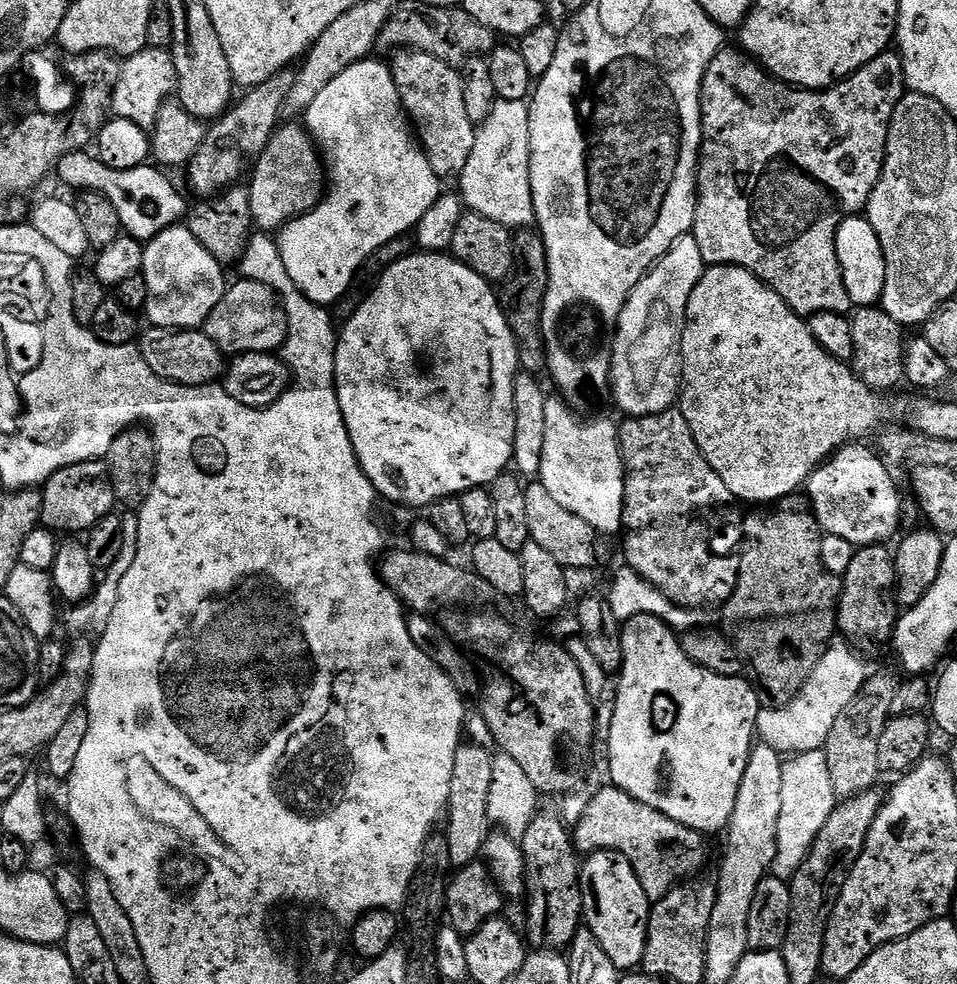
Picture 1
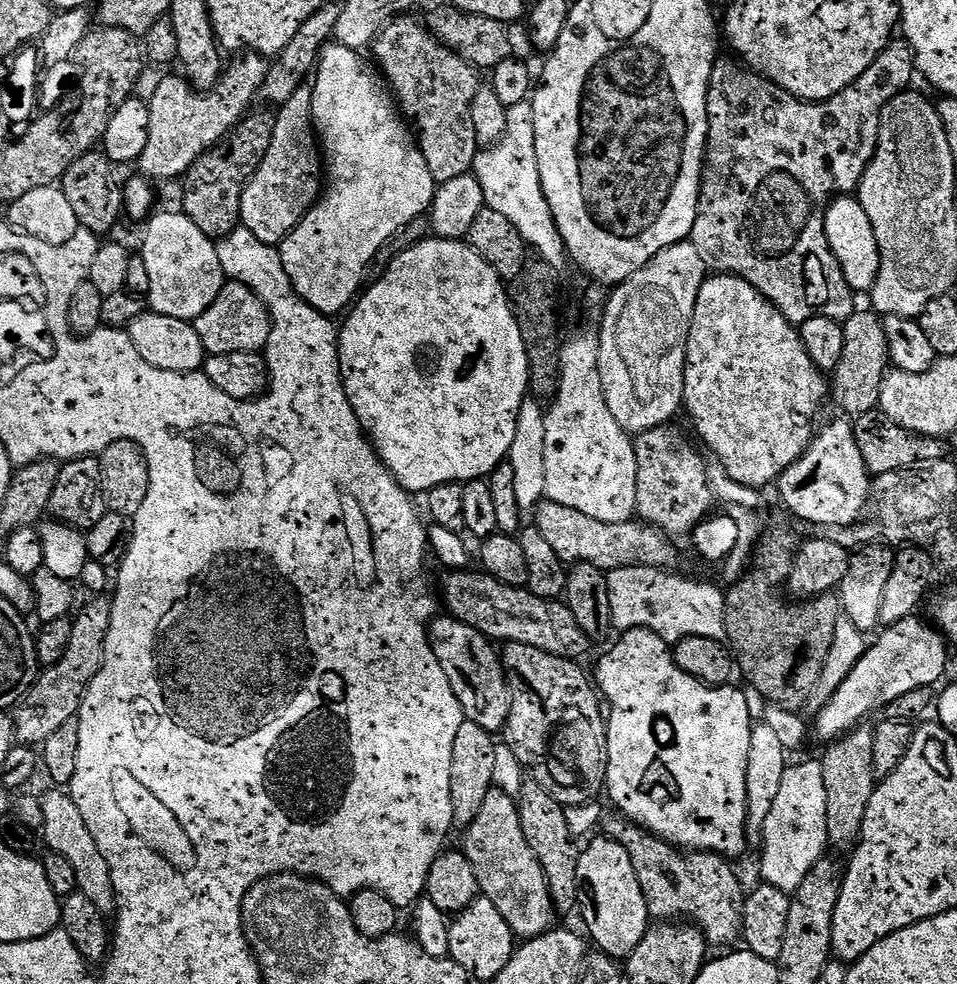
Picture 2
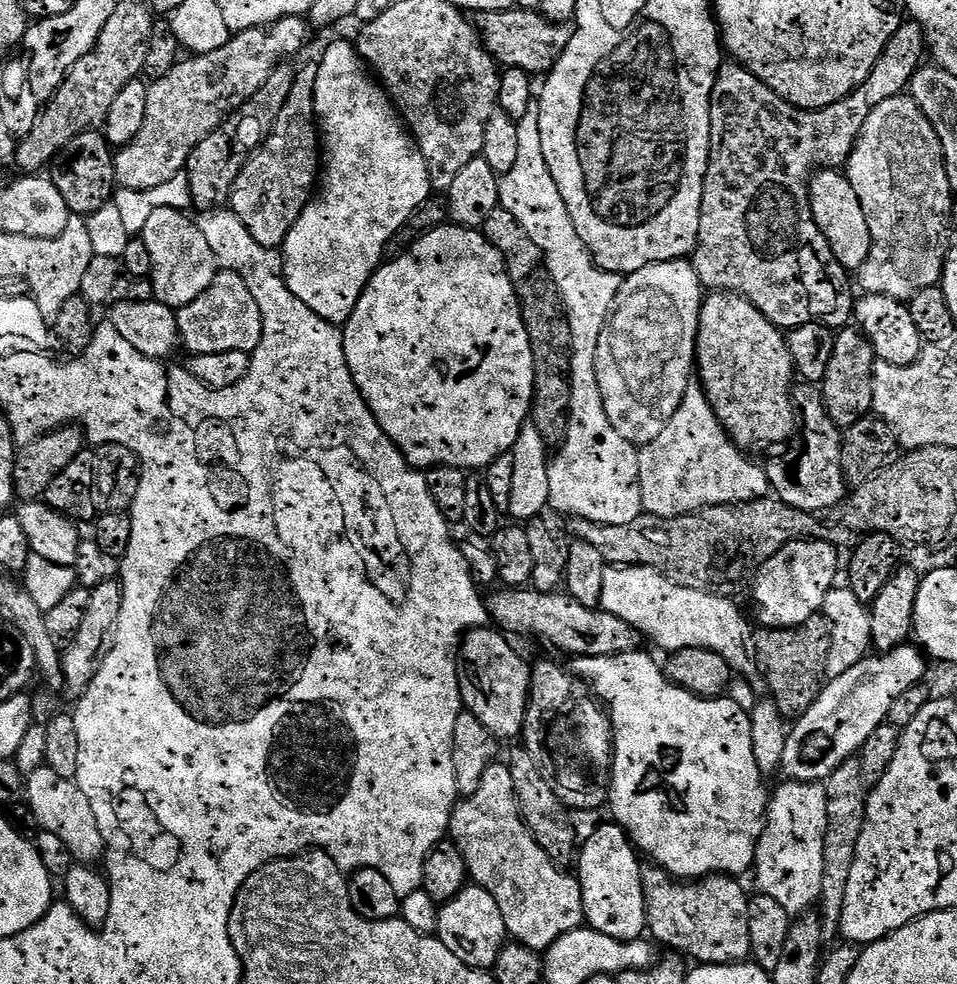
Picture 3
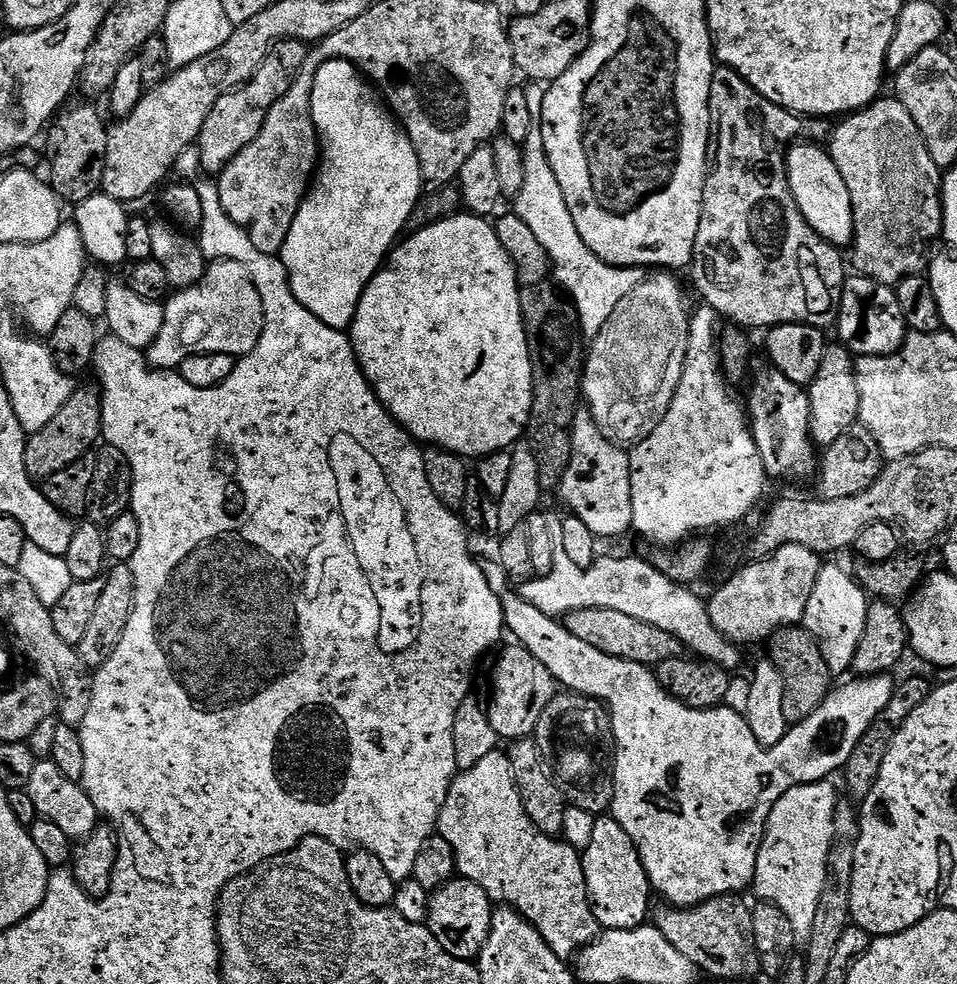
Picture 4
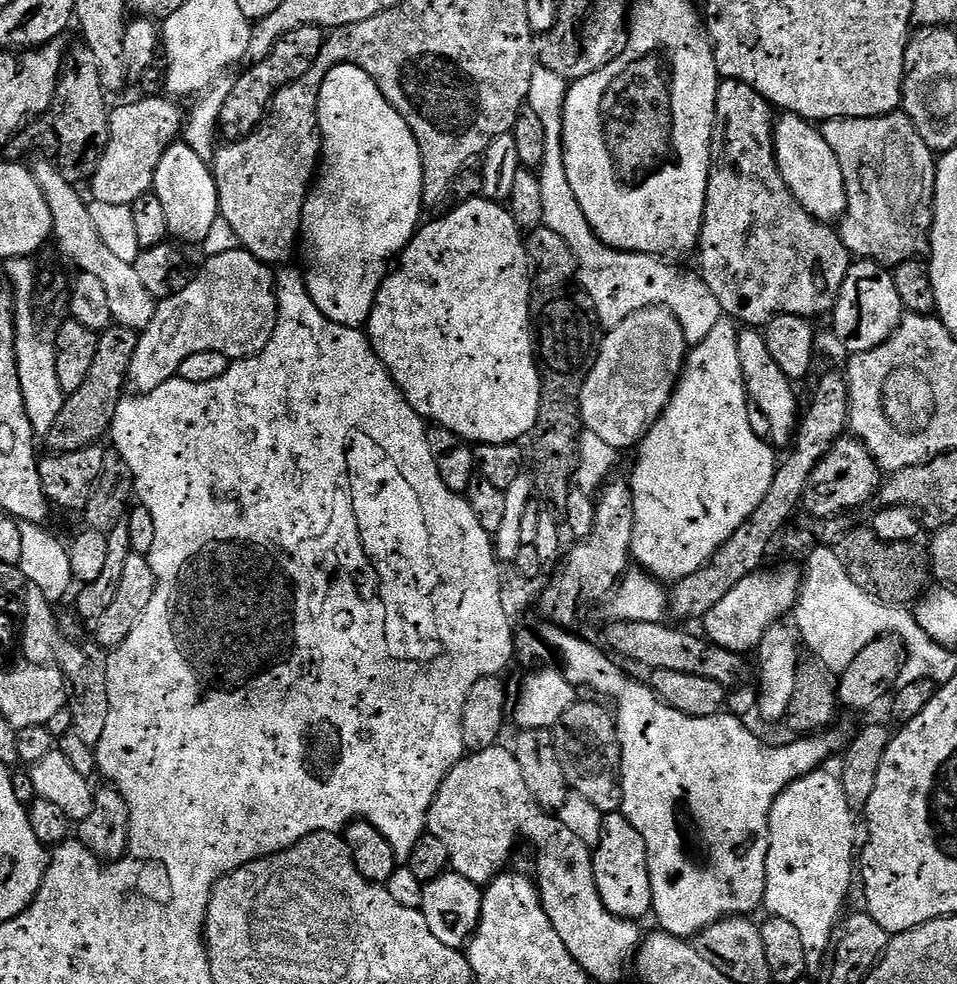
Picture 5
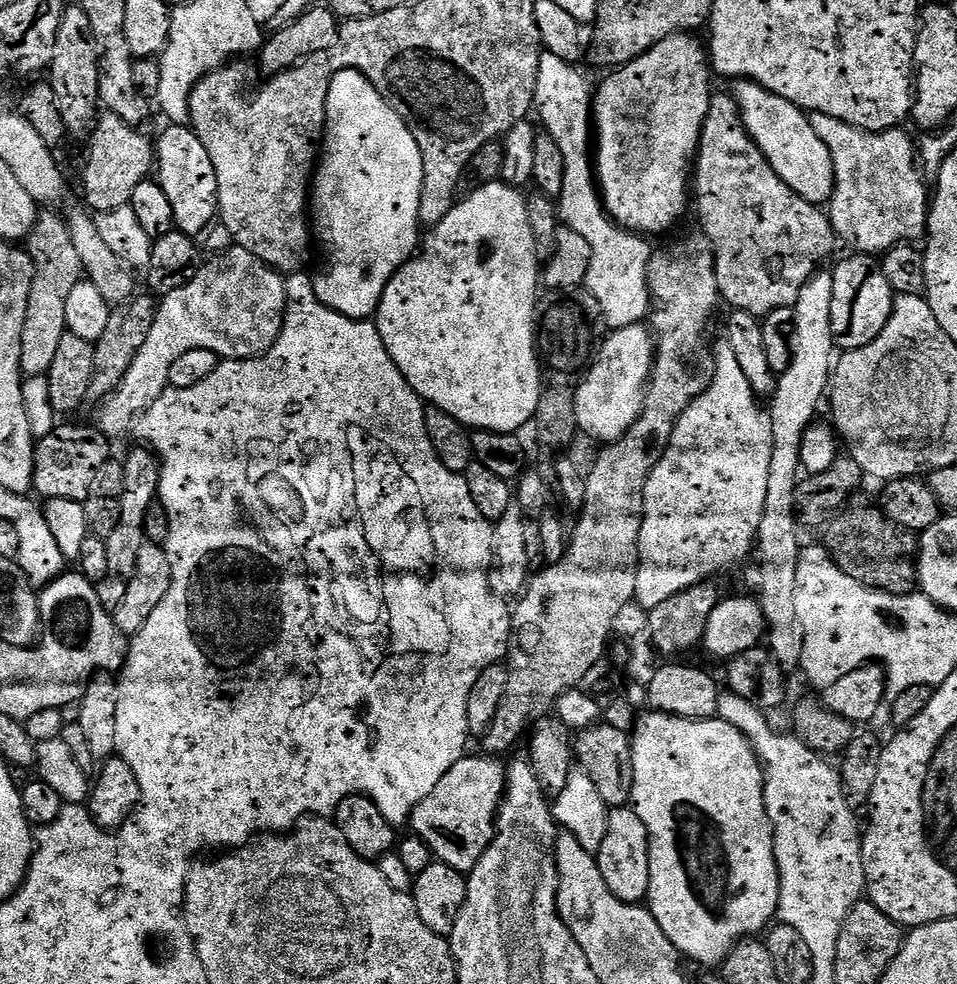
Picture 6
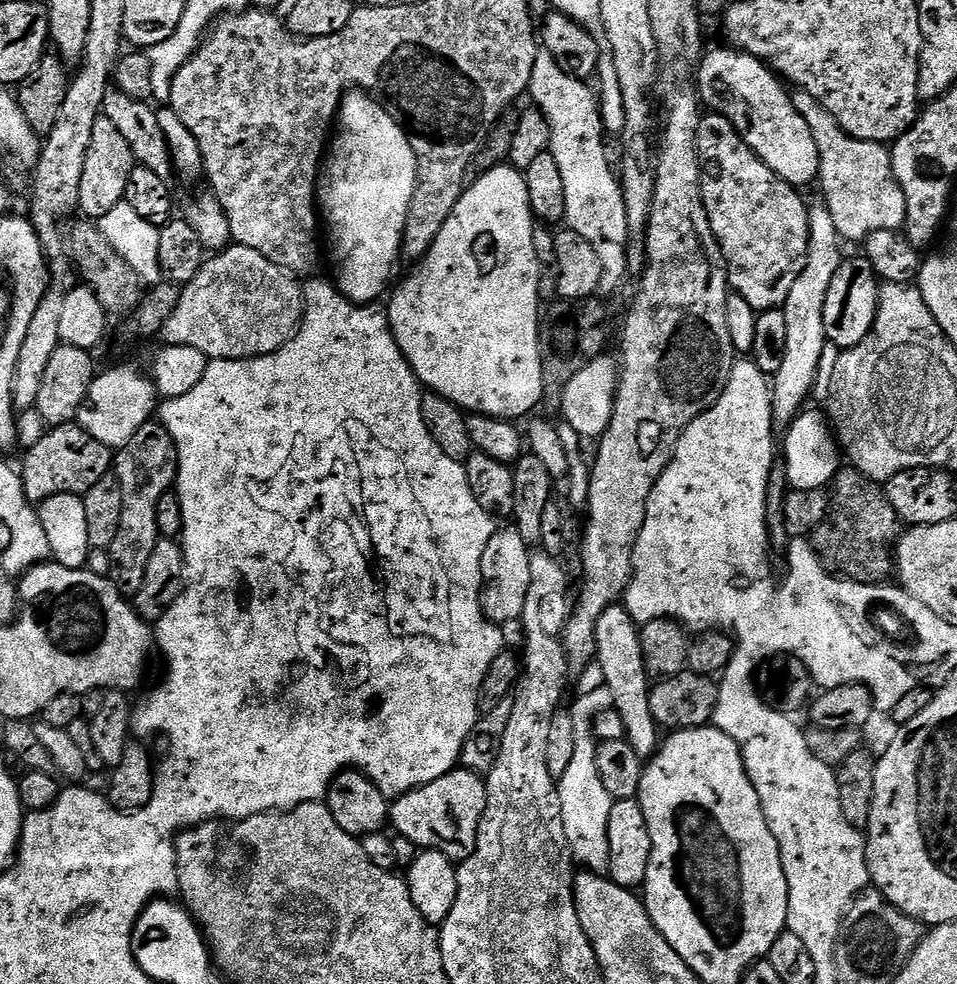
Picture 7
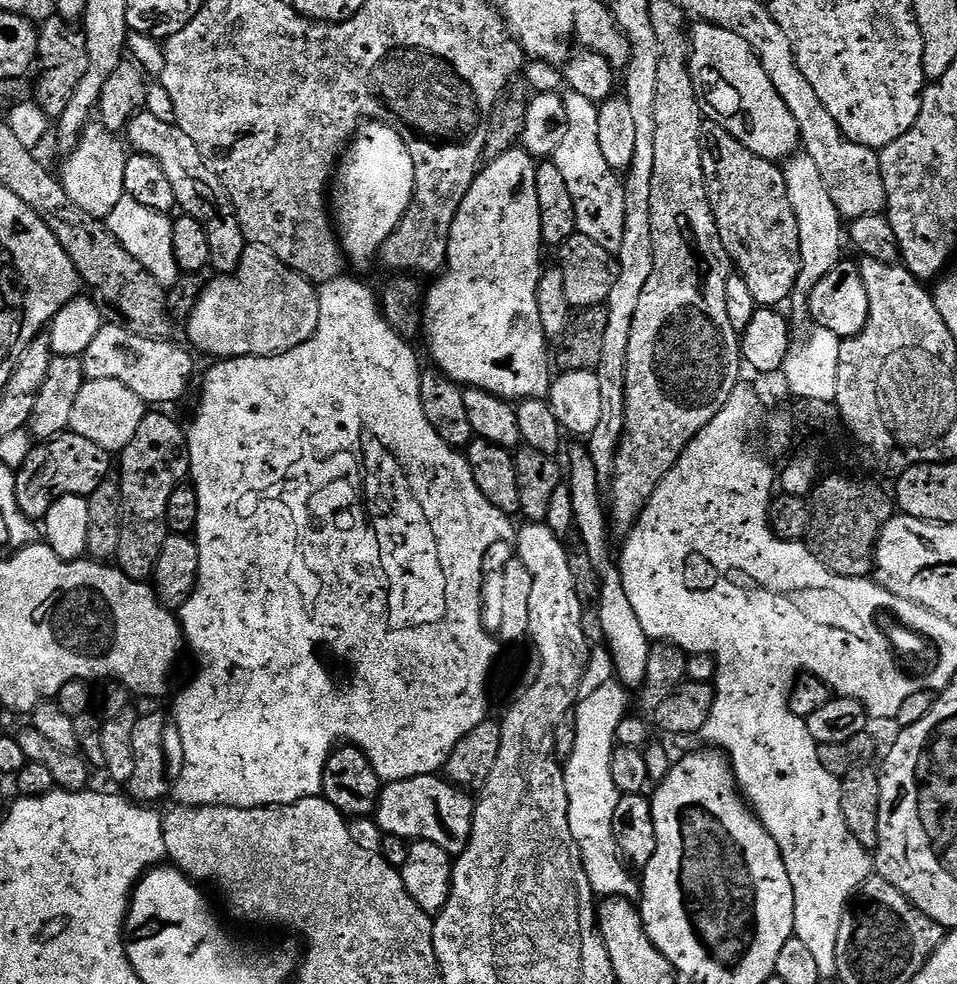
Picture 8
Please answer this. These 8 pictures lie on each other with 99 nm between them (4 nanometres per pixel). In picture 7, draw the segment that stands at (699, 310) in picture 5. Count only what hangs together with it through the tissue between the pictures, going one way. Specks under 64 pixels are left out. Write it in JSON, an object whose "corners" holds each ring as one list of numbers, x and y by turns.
{"corners":[[539,49,536,54,531,80,528,83,528,96,531,97,537,111,547,120,549,131,549,151,554,162,558,162,558,170,562,170,562,186,564,187,565,212,563,219,573,232,582,234,590,246,594,246,594,254,598,254,598,262,602,264,599,291,612,292,620,284,624,275,629,275,628,267,628,223,626,222,626,202,620,189,617,173,608,165,608,156,600,149,600,136,605,135,604,123,600,117,600,101,597,93,588,89,583,80,574,78,562,70,554,62,553,56,546,50]]}

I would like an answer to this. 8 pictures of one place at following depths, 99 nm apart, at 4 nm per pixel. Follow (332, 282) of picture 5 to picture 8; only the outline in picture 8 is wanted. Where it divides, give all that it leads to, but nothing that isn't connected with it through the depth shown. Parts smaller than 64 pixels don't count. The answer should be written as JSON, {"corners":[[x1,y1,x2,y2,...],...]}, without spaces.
{"corners":[[375,122,365,123,363,127,357,131,356,135,352,137,350,141,350,147,346,152,346,161,347,160,348,165,345,166,344,173,342,173,343,168,339,173,339,176,341,175,340,181,338,181,338,176,338,179,334,184,334,192,336,188,336,204,334,200,334,228,338,233,340,247,344,249,345,257,347,257,351,263,353,260,353,262,356,264,368,264,372,259,375,261,377,257,379,257,380,249,384,247,386,238,390,238,390,234,394,234,396,232,397,226,402,222,402,218,410,206,412,195,414,194,414,162,410,158,410,150,406,150,406,142,402,142,402,138,398,138,398,134,394,130,390,130,390,126,386,126,385,124,378,124]]}

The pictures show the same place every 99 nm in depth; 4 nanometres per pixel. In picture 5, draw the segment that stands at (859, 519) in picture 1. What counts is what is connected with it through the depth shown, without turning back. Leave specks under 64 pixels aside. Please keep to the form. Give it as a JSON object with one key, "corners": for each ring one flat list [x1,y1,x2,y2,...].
{"corners":[[748,326,740,332,738,362,742,362,742,378,748,395,750,426,769,444,779,446,786,443,787,445,793,439,794,431,798,426,796,392,792,389,795,387,793,381,789,380,786,374,782,374,782,370,778,370,778,362,770,358,770,350,766,350,763,331]]}

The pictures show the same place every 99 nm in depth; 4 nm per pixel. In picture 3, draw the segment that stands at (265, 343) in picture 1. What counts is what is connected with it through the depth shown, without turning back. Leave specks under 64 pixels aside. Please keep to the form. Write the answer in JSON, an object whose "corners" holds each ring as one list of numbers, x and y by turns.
{"corners":[[220,270,205,293,176,312,176,321,183,347,188,347,192,356,222,354,226,350,251,354,264,338,264,315,255,291,237,272]]}

